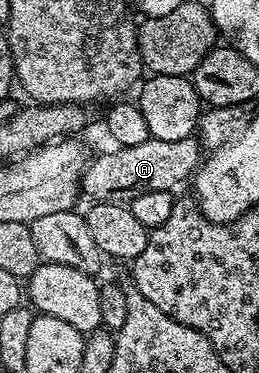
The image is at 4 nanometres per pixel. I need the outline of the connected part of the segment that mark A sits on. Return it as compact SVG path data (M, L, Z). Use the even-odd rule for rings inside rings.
M191 136L184 140L156 140L149 138L144 144L132 144L131 146L118 146L110 148L107 154L102 154L98 159L91 161L82 173L81 193L90 197L91 203L96 202L120 202L129 204L140 192L160 192L161 190L173 191L182 181L189 179L197 171L200 165L200 143L197 137Z

